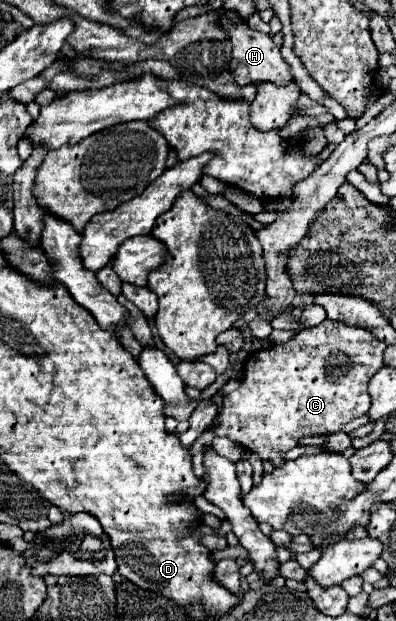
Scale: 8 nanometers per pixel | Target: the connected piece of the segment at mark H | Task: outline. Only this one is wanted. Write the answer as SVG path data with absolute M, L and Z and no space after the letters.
M228 22L228 34L230 34L230 42L232 42L232 62L230 62L230 70L232 70L232 76L234 80L240 84L240 86L260 86L264 82L272 82L272 84L290 84L294 82L292 74L290 74L290 68L288 64L284 62L282 54L280 54L280 46L274 44L272 36L270 34L262 34L262 32L256 32L256 30L250 30L246 22L240 22L240 24L232 24Z

